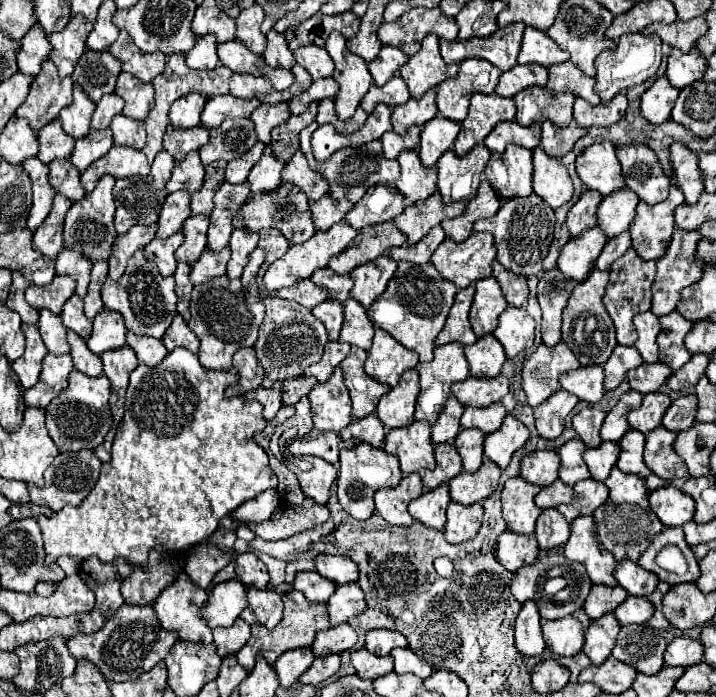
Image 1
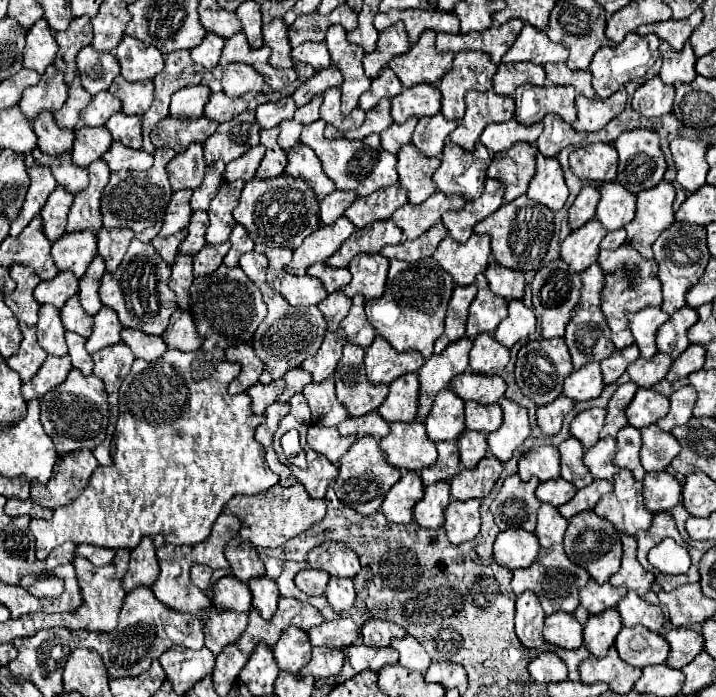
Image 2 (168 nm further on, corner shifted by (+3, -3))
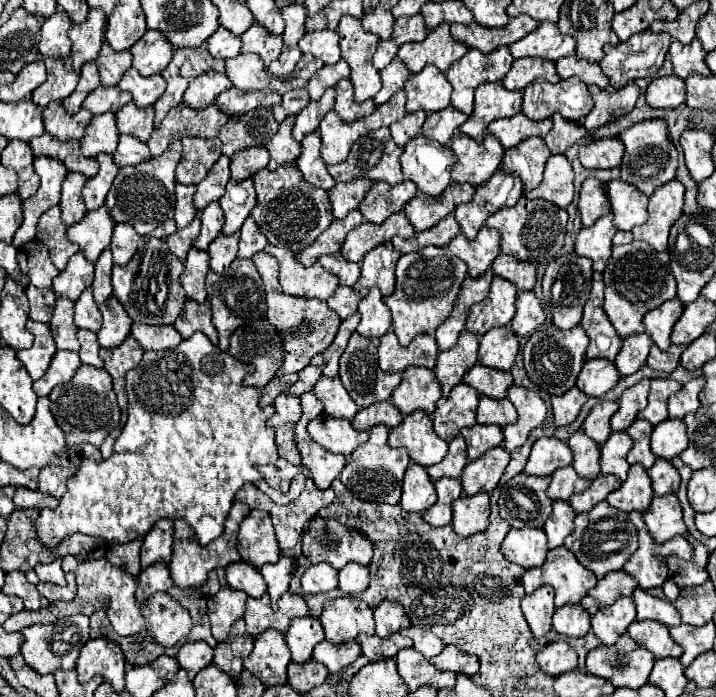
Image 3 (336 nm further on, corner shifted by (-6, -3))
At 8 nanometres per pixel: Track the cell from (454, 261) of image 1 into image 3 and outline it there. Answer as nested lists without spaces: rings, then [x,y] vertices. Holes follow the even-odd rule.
[[[483,227],[479,231],[477,239],[473,239],[473,241],[467,241],[467,237],[463,233],[459,233],[455,239],[451,239],[449,251],[467,263],[471,277],[479,277],[491,267],[493,259],[499,255],[499,251],[501,251],[499,241],[501,241],[499,231]]]

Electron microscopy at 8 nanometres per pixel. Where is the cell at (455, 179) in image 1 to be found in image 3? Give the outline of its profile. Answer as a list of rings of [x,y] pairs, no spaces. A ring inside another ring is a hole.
[[[459,131],[451,139],[451,149],[457,155],[451,179],[455,183],[471,183],[475,187],[485,183],[495,173],[495,167],[501,165],[501,157],[505,151],[499,139],[495,139],[491,133],[485,135],[483,143],[477,143],[475,139]]]

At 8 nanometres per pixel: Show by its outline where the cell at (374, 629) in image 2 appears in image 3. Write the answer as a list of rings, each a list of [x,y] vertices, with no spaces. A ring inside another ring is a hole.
[[[383,599],[375,607],[375,625],[377,625],[377,637],[387,637],[403,627],[409,627],[411,621],[409,621],[407,613],[403,611],[401,603]]]

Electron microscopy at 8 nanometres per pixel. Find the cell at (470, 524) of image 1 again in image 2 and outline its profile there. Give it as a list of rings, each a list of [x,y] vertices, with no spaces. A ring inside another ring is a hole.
[[[468,499],[468,501],[452,501],[444,511],[446,523],[446,535],[448,541],[458,545],[464,541],[470,541],[480,531],[480,501]]]

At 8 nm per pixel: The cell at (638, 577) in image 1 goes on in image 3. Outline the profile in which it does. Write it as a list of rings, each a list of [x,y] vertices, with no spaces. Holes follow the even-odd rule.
[[[631,511],[629,517],[639,531],[639,549],[625,563],[623,571],[633,575],[639,581],[641,589],[661,587],[667,581],[669,573],[667,573],[667,565],[659,557],[667,557],[669,553],[661,551],[659,543],[653,543],[655,539],[649,535],[641,511]]]

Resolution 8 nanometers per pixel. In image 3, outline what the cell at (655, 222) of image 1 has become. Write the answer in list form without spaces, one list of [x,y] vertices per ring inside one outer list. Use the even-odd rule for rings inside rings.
[[[677,179],[661,185],[649,199],[647,223],[635,227],[633,237],[649,243],[657,251],[665,251],[669,229],[683,215],[683,195],[685,187]]]

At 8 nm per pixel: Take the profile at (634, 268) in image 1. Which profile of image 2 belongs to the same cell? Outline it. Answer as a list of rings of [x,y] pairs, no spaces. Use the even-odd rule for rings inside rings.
[[[622,245],[614,251],[600,251],[598,265],[604,271],[604,289],[602,289],[600,309],[612,331],[612,335],[610,335],[612,343],[616,345],[616,349],[624,349],[634,343],[630,327],[628,327],[628,315],[662,303],[660,281],[658,281],[658,263],[654,259],[644,259],[632,245]]]

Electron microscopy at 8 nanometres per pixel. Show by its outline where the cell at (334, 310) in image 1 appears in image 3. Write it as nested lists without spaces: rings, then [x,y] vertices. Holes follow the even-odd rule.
[[[337,287],[337,291],[327,299],[327,305],[341,319],[347,319],[357,311],[357,305],[361,299],[363,299],[363,293],[355,293],[351,287]]]

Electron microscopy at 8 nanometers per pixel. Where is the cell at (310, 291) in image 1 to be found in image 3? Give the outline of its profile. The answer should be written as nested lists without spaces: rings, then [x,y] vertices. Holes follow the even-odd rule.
[[[267,245],[265,253],[279,261],[279,283],[283,293],[295,297],[317,297],[321,301],[327,301],[335,293],[339,279],[327,273],[319,263],[303,267],[295,261],[295,255],[289,249],[275,245]]]

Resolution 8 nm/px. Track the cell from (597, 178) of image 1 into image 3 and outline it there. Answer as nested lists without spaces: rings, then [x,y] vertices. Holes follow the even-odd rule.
[[[597,139],[579,149],[579,161],[585,169],[619,167],[623,157],[623,143],[615,139]]]

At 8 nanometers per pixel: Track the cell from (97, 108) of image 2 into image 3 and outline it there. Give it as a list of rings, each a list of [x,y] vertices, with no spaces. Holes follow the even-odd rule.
[[[101,85],[101,87],[95,87],[95,91],[91,91],[91,95],[87,95],[87,99],[83,101],[83,107],[87,111],[91,111],[93,115],[101,115],[107,111],[117,113],[129,101],[131,101],[131,93],[119,91],[119,87]]]

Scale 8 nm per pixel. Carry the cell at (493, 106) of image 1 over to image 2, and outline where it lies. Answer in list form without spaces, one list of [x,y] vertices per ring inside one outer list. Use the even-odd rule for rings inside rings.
[[[494,91],[466,93],[466,115],[460,125],[450,133],[450,141],[464,151],[472,151],[490,123],[502,123],[514,117],[514,99]]]

